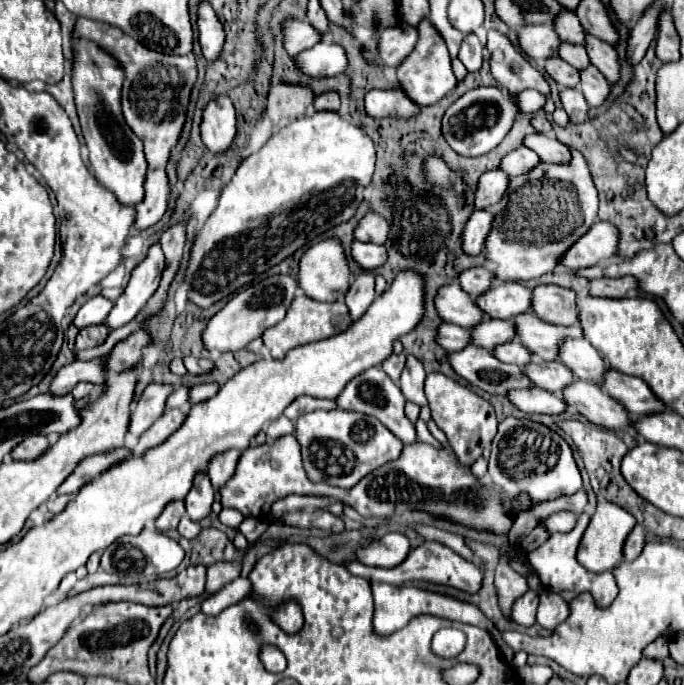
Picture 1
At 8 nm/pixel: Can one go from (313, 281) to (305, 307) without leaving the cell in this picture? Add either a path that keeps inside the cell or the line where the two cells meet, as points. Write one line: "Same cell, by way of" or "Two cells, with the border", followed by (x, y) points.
Two cells, with the border (299, 292), (302, 292), (305, 296), (308, 296), (309, 298), (312, 298), (313, 300), (319, 302), (333, 303), (338, 302), (340, 299), (343, 299)

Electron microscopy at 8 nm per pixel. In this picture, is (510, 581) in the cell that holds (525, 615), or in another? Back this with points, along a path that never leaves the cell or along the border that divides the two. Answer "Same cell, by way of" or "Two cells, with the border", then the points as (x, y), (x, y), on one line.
Two cells, with the border (509, 616), (512, 610), (513, 602), (515, 602), (515, 600), (517, 600), (519, 596), (523, 596), (523, 594), (526, 594), (528, 591), (530, 591)

